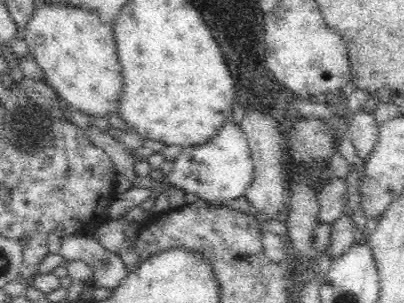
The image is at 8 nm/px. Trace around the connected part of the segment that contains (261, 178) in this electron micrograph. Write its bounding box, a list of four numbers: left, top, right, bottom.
[240,106,286,218]

